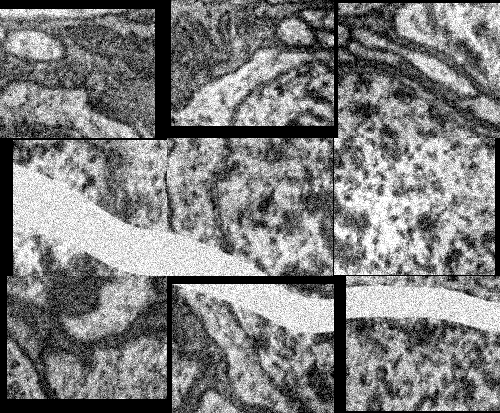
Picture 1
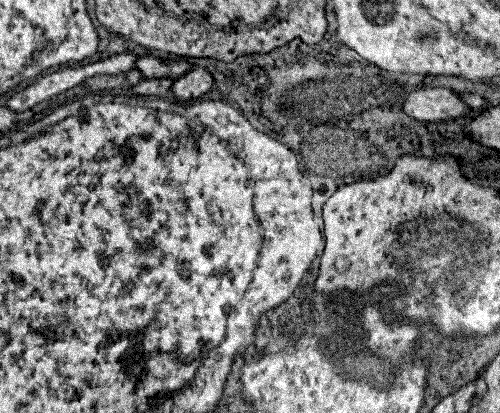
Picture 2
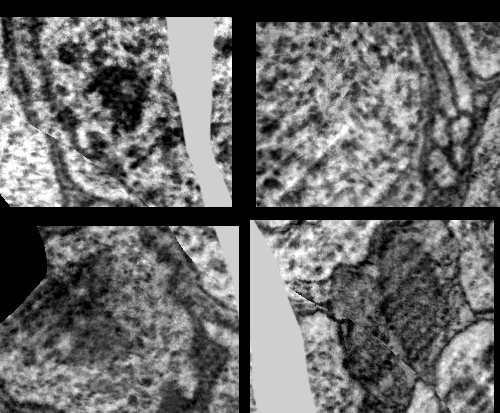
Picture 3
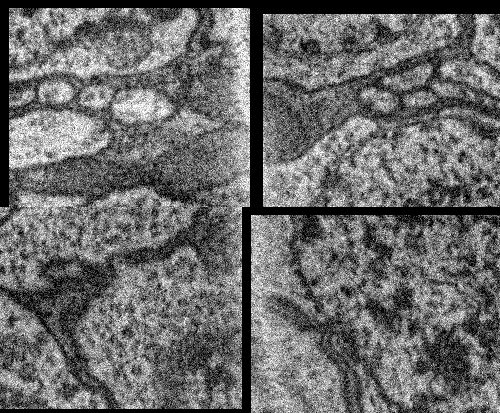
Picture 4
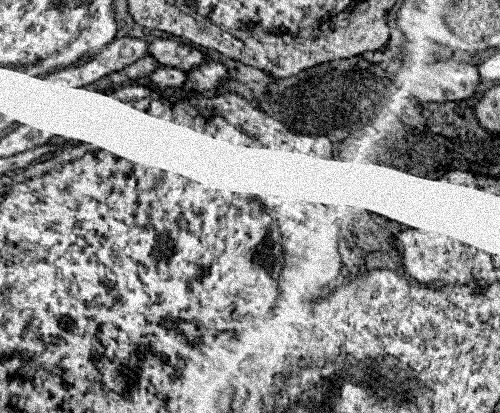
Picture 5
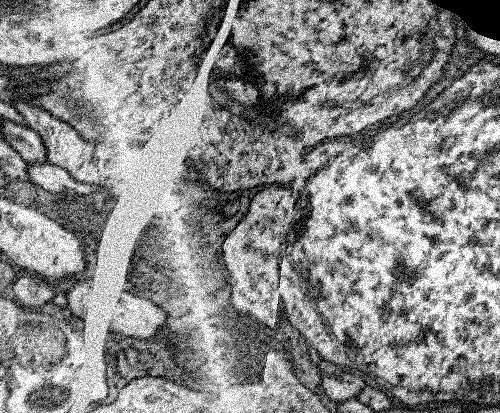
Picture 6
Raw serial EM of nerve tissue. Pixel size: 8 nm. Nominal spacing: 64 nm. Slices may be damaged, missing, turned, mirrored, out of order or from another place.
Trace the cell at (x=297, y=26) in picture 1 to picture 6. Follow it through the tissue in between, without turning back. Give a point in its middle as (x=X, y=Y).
(x=339, y=386)

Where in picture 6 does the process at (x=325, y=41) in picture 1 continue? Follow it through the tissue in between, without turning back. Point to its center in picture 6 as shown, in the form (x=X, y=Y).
(x=377, y=400)

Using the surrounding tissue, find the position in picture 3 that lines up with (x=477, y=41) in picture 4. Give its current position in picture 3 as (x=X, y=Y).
(x=492, y=66)

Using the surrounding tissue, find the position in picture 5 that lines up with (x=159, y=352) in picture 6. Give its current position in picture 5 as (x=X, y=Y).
(x=379, y=81)

